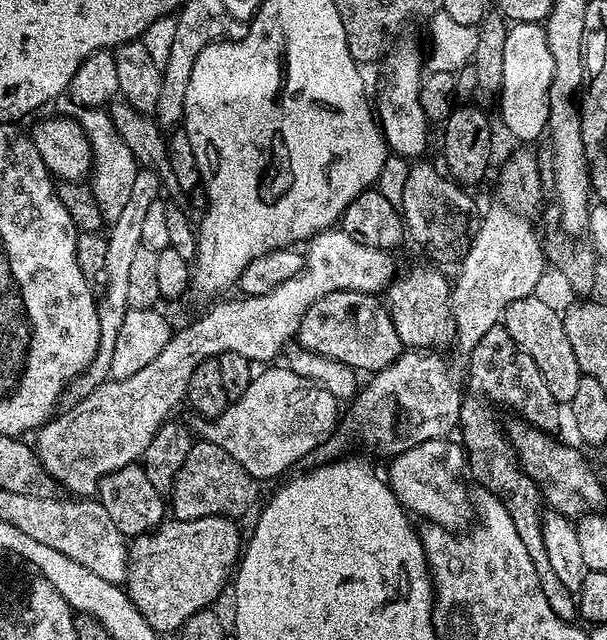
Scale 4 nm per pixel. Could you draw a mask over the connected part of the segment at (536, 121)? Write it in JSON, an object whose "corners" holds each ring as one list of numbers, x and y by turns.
{"corners":[[514,23,503,45,503,82,499,95,501,120,517,140,533,140,545,136,549,126,549,87,555,74,555,58,547,46,541,24]]}

